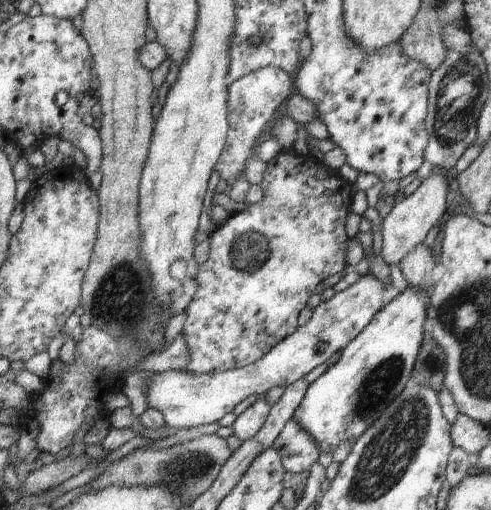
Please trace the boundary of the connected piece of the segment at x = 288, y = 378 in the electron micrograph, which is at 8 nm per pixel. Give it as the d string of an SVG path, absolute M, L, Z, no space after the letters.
M366 274L348 289L321 302L314 309L310 321L298 326L294 333L280 341L270 353L251 365L214 375L194 375L186 370L154 372L146 383L148 408L160 411L166 424L176 430L219 422L251 395L259 398L259 395L265 396L274 387L286 388L327 362L338 351L344 350L383 309L388 298L386 285L373 274Z

